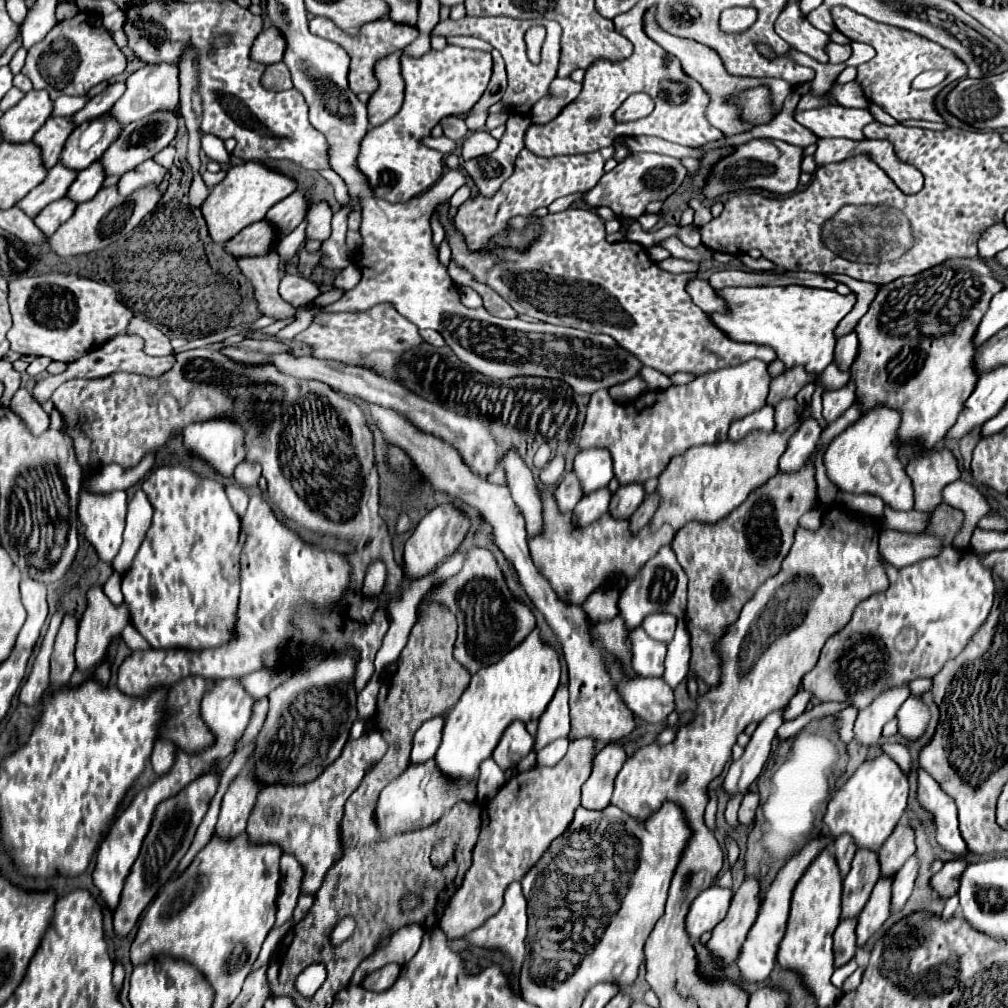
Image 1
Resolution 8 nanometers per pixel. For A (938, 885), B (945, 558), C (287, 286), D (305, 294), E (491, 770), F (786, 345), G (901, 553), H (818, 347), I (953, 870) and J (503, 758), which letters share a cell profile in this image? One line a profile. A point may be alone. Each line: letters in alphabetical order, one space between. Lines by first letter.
A I
B
C D
E
F H
G
J

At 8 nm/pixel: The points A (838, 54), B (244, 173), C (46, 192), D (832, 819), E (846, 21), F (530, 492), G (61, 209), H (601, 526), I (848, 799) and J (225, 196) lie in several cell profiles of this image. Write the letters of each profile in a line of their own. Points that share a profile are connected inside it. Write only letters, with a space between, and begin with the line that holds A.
A
B J
C
D I
E
F
G
H

